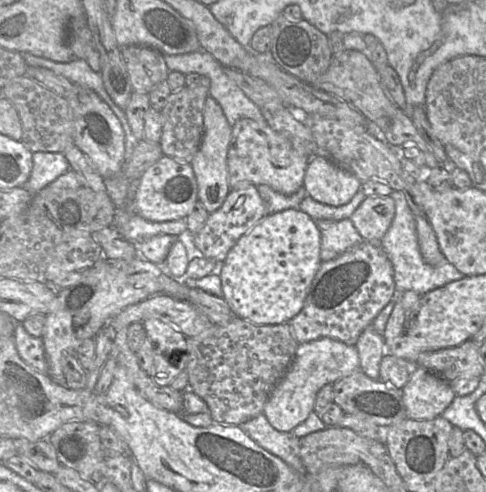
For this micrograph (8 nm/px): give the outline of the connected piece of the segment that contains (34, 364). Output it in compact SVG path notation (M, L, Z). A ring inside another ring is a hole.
M18 322L14 330L14 343L20 358L41 374L47 374L48 364L41 337L34 337L27 333L23 325Z

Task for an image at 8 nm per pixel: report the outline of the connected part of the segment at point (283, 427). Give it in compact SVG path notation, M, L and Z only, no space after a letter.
M323 337L300 343L293 362L271 391L263 409L268 422L281 432L293 432L314 409L318 391L326 384L347 377L360 369L359 354L354 345Z

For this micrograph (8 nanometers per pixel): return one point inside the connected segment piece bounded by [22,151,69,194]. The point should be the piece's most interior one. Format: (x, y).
(46, 166)

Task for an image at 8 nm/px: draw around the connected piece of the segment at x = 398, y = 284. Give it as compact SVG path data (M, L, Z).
M393 191L391 197L395 202L395 216L389 229L378 242L378 245L381 246L392 264L395 293L391 301L381 310L372 323L373 328L380 335L382 335L385 330L395 304L401 301L403 292L412 290L419 295L424 295L450 282L465 277L464 274L447 260L444 260L436 266L431 266L423 260L418 244L414 214L407 203L405 195L400 191Z

